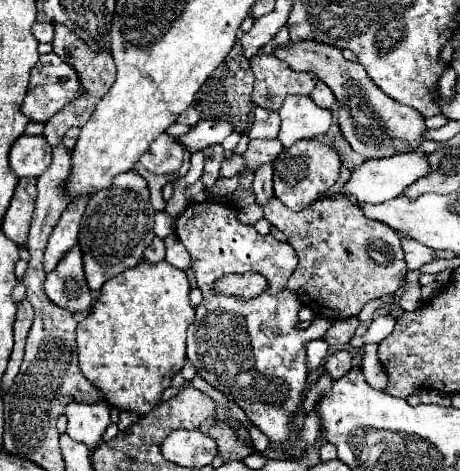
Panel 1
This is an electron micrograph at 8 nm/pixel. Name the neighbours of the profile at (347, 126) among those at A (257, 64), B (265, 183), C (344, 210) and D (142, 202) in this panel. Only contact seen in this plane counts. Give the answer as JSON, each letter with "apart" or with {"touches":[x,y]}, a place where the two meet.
{"A":{"touches":[293,68]},"B":"apart","C":"apart","D":"apart"}

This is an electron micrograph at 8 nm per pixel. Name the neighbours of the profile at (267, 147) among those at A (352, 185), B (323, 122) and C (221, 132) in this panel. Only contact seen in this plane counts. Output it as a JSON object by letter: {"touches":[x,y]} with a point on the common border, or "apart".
{"A":"apart","B":{"touches":[280,142]},"C":"apart"}

